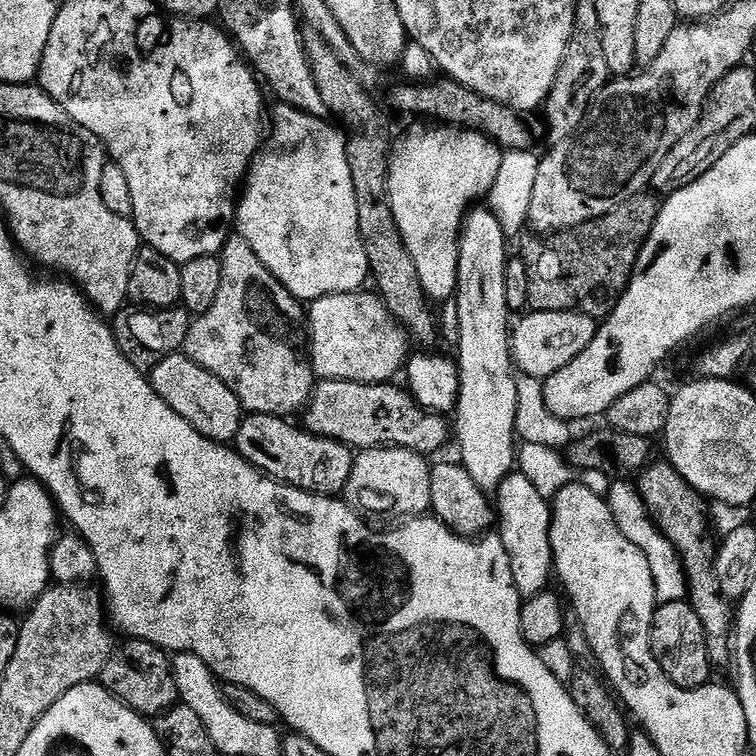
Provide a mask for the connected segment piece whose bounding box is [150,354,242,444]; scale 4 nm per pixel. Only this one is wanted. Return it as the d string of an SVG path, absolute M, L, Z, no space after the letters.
M173 354L152 368L150 379L158 398L162 398L162 402L166 402L166 406L170 406L174 414L186 418L186 422L190 422L190 426L194 426L198 434L218 444L235 441L242 419L240 403L230 386L214 378L210 370L198 366L198 362L194 362L189 356Z

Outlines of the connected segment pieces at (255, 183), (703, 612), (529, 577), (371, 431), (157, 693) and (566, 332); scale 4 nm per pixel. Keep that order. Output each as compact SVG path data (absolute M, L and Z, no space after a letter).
M277 103L275 107L272 129L269 132L267 129L266 139L252 161L242 184L242 195L234 208L235 231L248 243L262 266L301 302L330 294L359 292L367 285L364 283L369 283L370 273L358 230L358 194L354 194L344 137L327 119L300 112L288 104Z
M667 462L649 463L648 467L640 473L638 477L638 491L641 499L644 500L644 506L659 530L672 545L675 546L676 552L680 555L680 560L684 563L684 577L688 580L688 595L687 599L690 601L692 609L696 611L696 617L700 623L700 628L706 637L706 651L708 659L713 665L729 663L730 660L730 633L734 628L734 612L729 601L725 600L720 595L716 586L716 573L714 565L716 562L716 550L718 547L717 541L712 541L714 537L713 529L710 527L710 516L704 513L704 504L706 505L705 497L701 496L699 492L693 490L690 485L685 482L678 474L678 470L672 467Z
M513 472L501 482L494 492L496 505L496 530L503 548L510 560L511 577L521 599L528 599L547 589L549 578L552 578L554 565L552 562L552 543L549 541L549 526L551 524L551 505L538 490L531 485L530 480L519 472Z
M320 380L312 389L312 397L303 409L303 427L315 436L324 436L328 440L337 440L353 450L366 448L405 448L411 452L429 454L436 452L447 440L450 440L450 424L443 415L425 412L403 387L395 388L395 383L359 384L345 380Z
M129 639L124 643L128 644L122 645L121 648L119 645L100 671L99 683L127 708L142 717L155 718L160 713L167 712L180 700L169 653L145 640Z
M529 311L515 321L510 332L512 358L517 369L520 368L533 381L543 382L562 366L569 364L596 336L597 321L581 312L534 312Z

